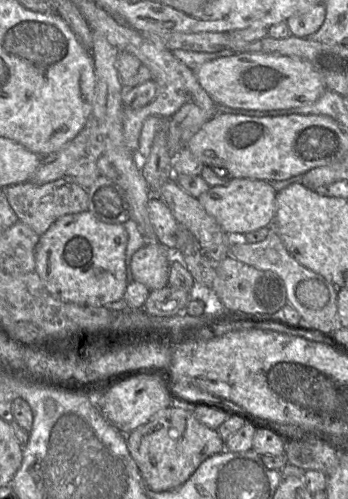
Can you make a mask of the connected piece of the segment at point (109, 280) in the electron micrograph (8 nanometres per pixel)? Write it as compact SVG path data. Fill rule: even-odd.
M88 210L62 216L39 238L36 246L35 271L49 293L55 298L78 305L104 307L121 300L128 286L126 247L128 233L123 224L108 224L98 220Z

